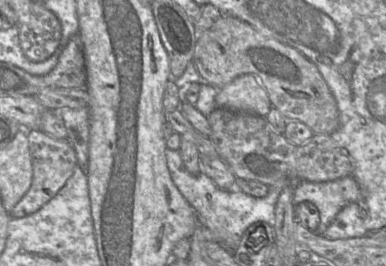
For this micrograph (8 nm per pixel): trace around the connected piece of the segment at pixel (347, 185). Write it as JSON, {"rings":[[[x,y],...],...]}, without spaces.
{"rings":[[[352,176],[327,182],[303,180],[293,190],[294,207],[304,201],[314,204],[319,212],[319,226],[312,232],[323,234],[346,205],[362,201],[362,192]]]}

